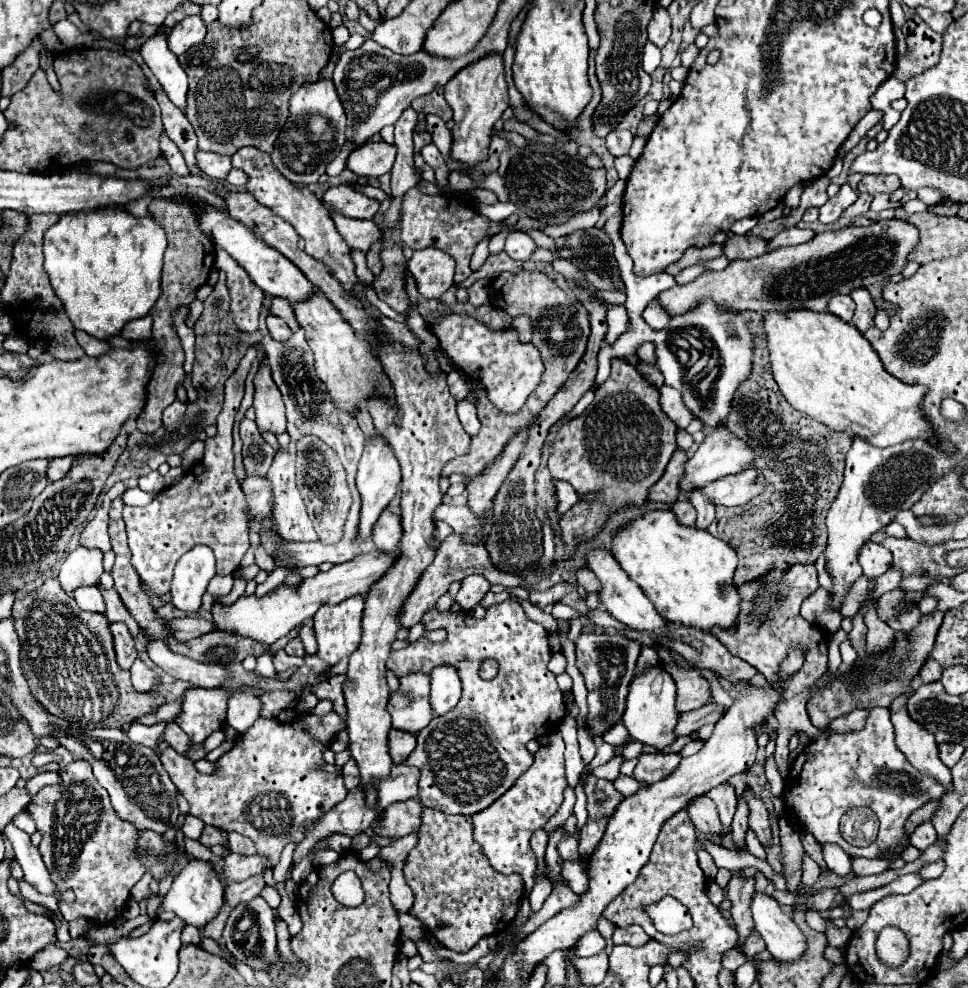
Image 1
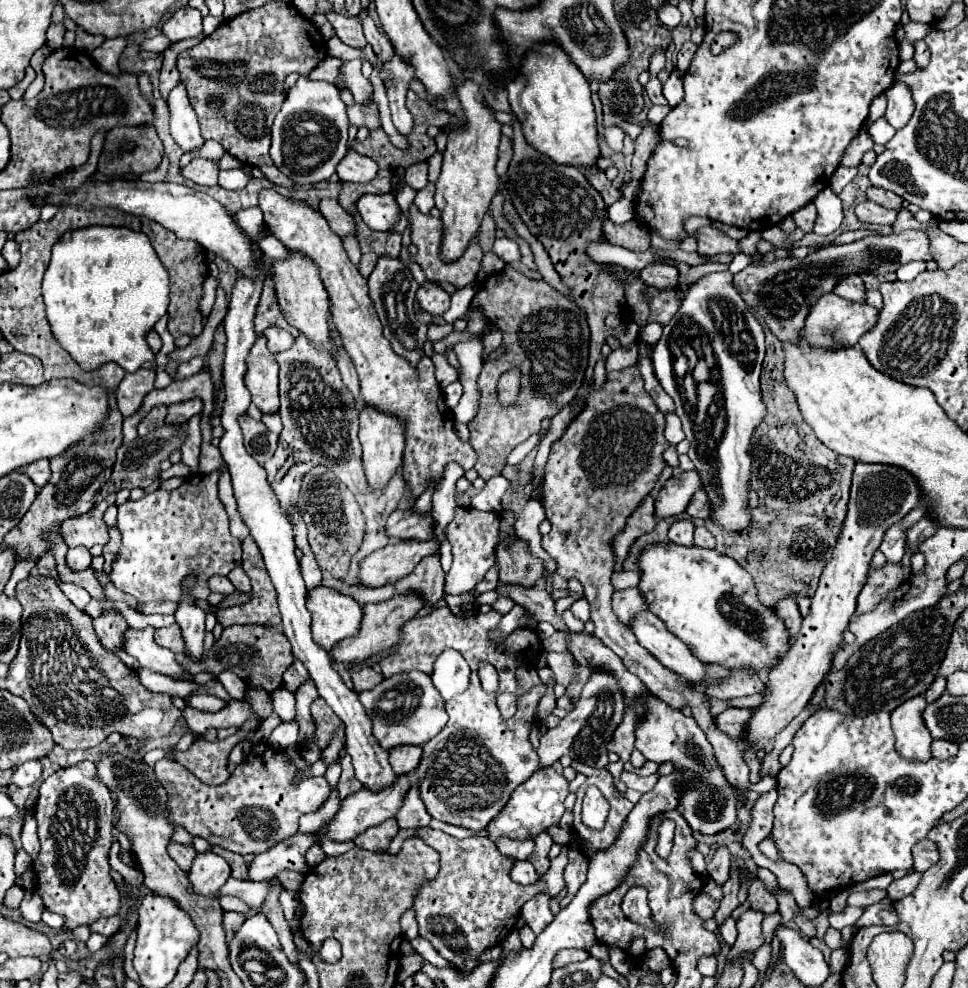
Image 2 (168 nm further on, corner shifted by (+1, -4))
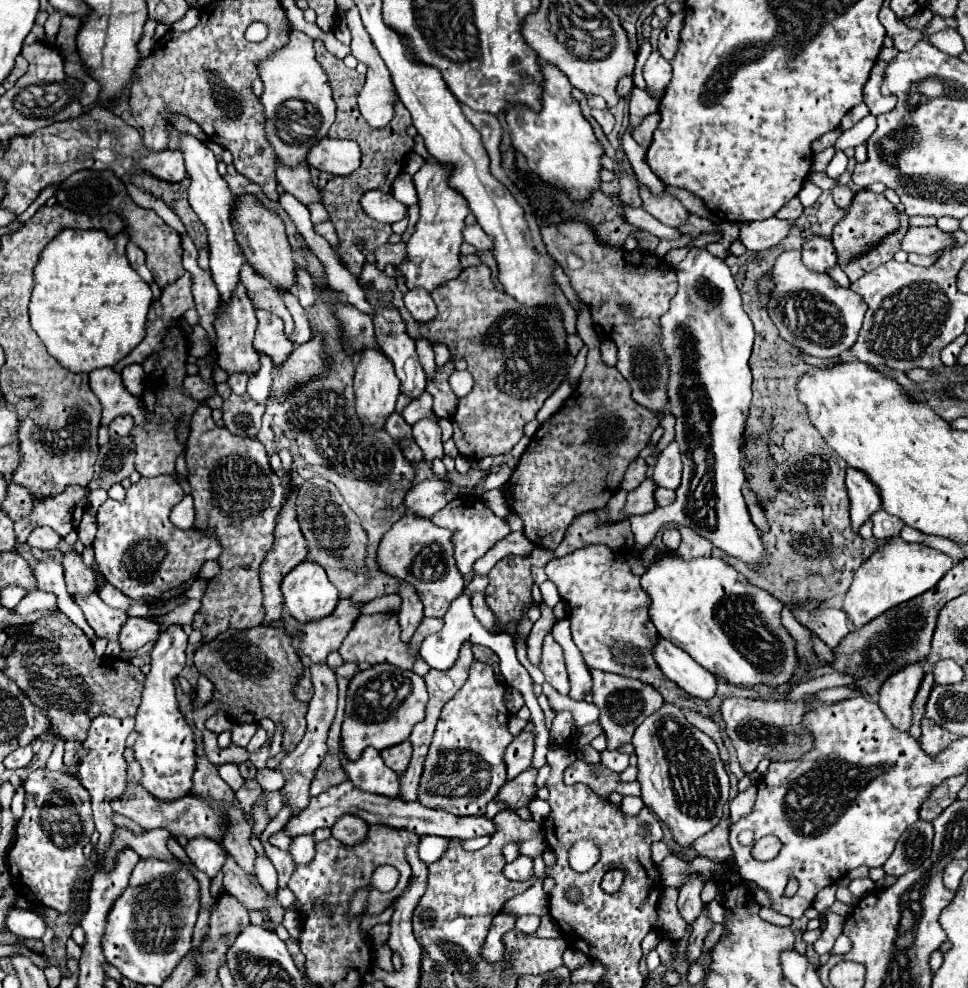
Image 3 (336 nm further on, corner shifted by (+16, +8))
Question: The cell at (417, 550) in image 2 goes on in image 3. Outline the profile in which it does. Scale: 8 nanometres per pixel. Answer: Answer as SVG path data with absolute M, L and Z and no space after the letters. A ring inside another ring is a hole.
M406 514L384 534L376 550L380 570L416 586L424 604L424 616L442 618L444 612L448 612L448 604L452 604L452 600L464 590L464 578L460 576L452 556L450 536L452 534L446 528L434 526L428 518Z

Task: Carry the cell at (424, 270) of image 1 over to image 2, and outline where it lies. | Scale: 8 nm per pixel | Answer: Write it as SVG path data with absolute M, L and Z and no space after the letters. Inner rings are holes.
M427 282L417 290L417 300L431 316L443 316L449 310L449 294L433 282Z

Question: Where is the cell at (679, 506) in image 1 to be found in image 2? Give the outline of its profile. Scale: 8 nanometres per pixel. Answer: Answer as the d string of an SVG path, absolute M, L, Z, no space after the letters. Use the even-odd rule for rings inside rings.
M677 520L669 530L669 540L679 546L693 546L693 522L691 520Z

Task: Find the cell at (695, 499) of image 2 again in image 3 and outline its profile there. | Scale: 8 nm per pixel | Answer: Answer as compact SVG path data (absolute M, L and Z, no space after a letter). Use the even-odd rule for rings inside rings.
M656 488L656 504L658 506L668 506L672 502L676 502L676 492L670 488Z

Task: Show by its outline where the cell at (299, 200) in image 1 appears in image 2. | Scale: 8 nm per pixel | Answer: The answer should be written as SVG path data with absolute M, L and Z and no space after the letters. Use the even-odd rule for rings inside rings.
M273 188L259 194L259 208L265 214L265 224L269 232L279 238L287 248L301 250L311 258L321 272L321 280L331 300L331 320L341 334L341 342L349 352L361 382L363 400L383 412L391 412L407 422L405 428L405 454L403 454L403 476L417 498L427 488L427 482L439 482L443 468L449 462L461 464L465 470L475 466L475 450L465 444L453 432L453 412L447 408L441 388L435 382L435 366L429 356L419 362L419 368L411 368L407 360L391 352L391 344L383 336L375 308L371 308L371 298L367 292L367 280L359 274L357 266L349 260L341 238L327 228L327 220L319 216L317 210L303 202L293 202L283 198Z

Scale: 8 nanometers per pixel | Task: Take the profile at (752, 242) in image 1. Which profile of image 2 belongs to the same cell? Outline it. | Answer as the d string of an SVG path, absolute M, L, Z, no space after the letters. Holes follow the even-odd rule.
M703 226L697 230L697 246L699 246L697 248L699 254L709 254L709 256L721 254L721 252L727 252L727 254L739 252L737 240L725 236L723 232L719 232L713 226Z

